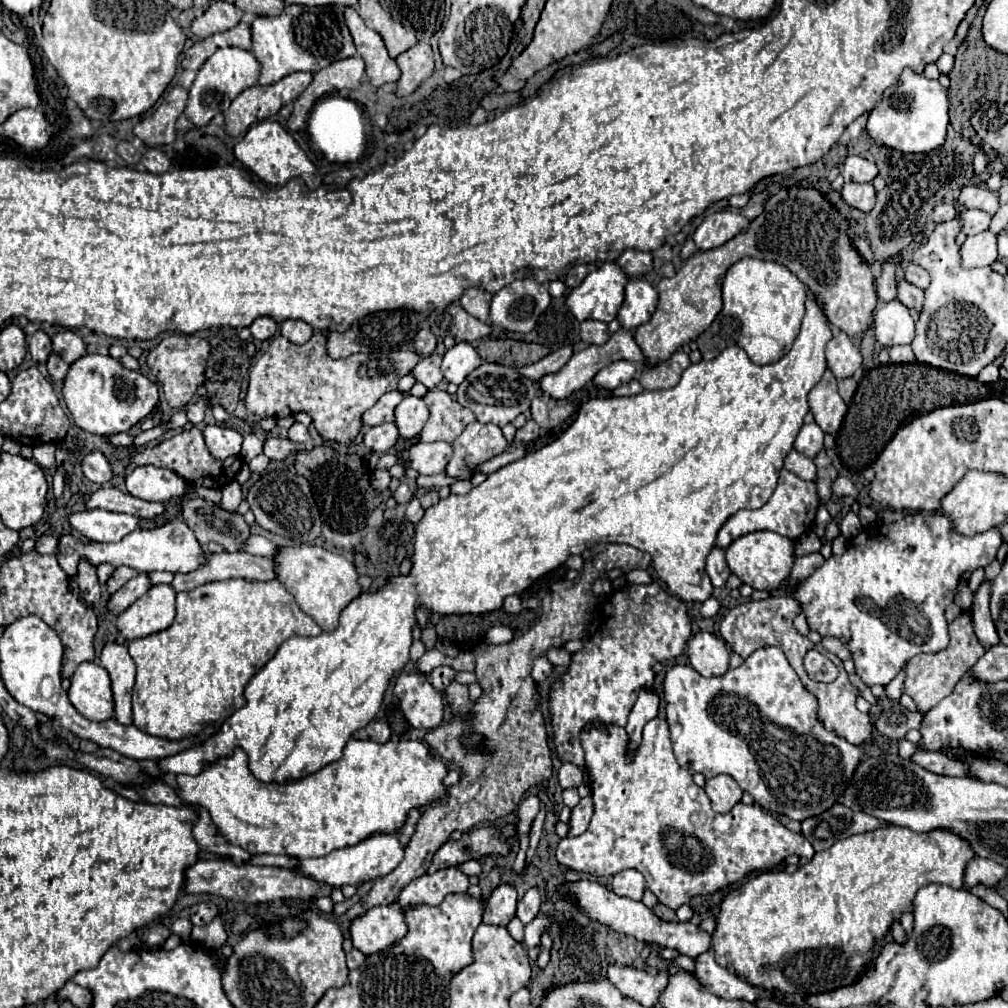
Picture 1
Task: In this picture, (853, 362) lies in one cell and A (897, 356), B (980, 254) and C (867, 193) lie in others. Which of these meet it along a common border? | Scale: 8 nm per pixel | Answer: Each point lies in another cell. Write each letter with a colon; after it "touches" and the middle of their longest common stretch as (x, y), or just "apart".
A: apart
B: apart
C: apart

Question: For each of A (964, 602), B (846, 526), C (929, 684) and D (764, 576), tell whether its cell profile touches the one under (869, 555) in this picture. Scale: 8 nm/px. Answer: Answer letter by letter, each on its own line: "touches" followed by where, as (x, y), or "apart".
A: touches (956, 590)
B: touches (856, 535)
C: touches (934, 651)
D: touches (779, 586)

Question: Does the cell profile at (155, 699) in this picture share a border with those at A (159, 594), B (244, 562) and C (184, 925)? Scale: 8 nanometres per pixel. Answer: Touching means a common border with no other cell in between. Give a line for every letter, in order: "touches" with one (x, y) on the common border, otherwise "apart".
A: touches (163, 628)
B: touches (226, 579)
C: apart

